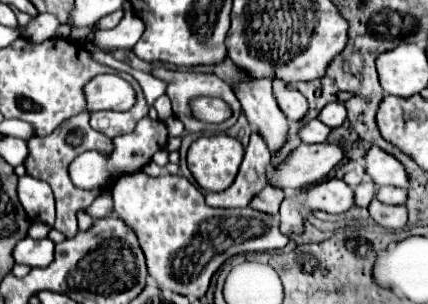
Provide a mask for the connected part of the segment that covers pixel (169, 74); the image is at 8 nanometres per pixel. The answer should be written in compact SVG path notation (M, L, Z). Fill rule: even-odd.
M162 66L162 68L152 68L152 74L156 74L156 78L162 78L162 80L168 82L166 94L168 94L168 98L172 100L172 110L174 110L174 114L182 120L186 132L214 132L214 134L216 134L216 132L224 132L224 130L232 128L232 126L236 124L238 116L242 114L240 102L238 102L238 98L234 96L232 88L230 88L224 80L220 80L216 74L206 74L206 72L174 72L174 70L168 70L168 68L164 68L164 66ZM194 96L216 96L216 98L222 98L222 100L232 108L232 118L228 118L228 120L222 122L222 124L202 124L202 122L198 122L198 120L190 114L190 108L188 108L188 102L190 102L190 98L194 98Z

